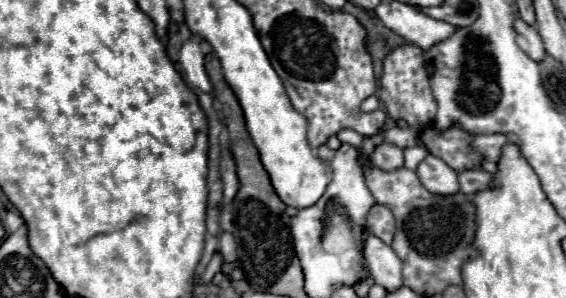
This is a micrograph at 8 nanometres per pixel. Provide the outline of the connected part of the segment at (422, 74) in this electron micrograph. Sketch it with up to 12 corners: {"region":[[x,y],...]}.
{"region":[[392,48],[378,96],[388,116],[422,132],[436,100],[422,48]]}

